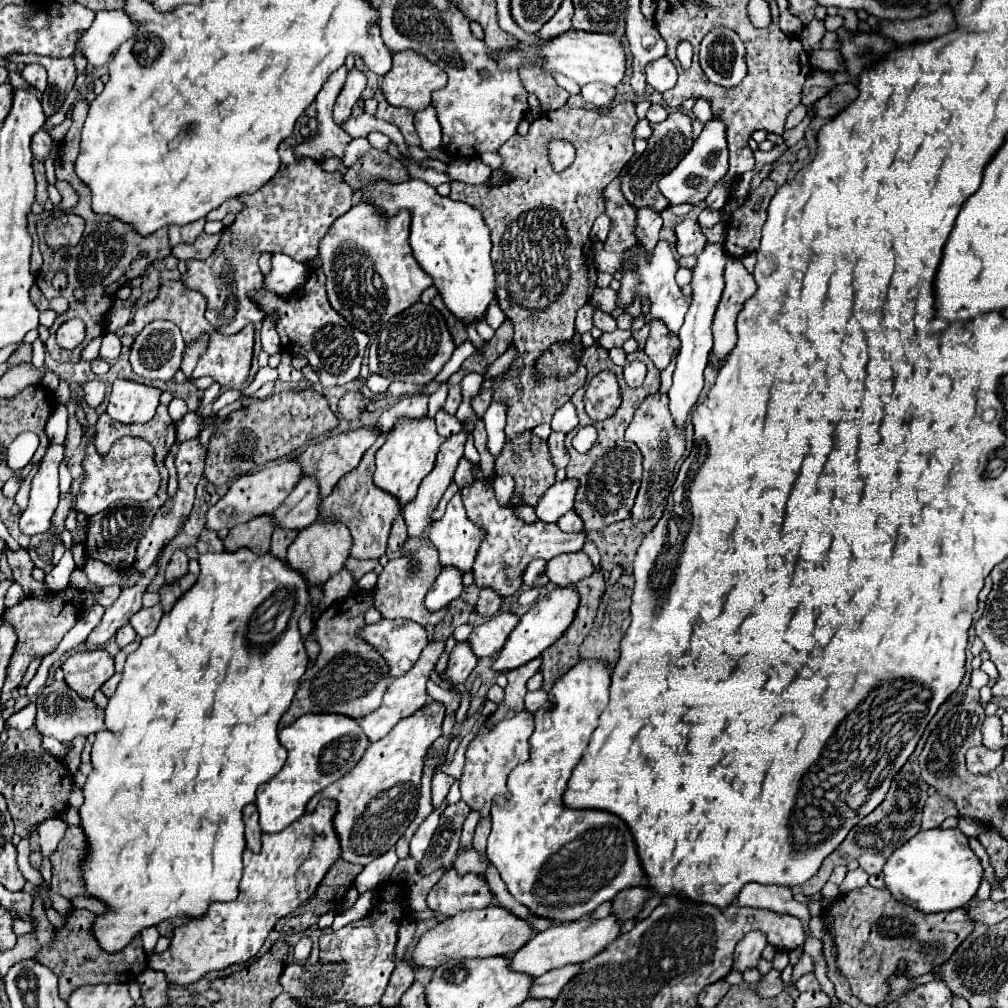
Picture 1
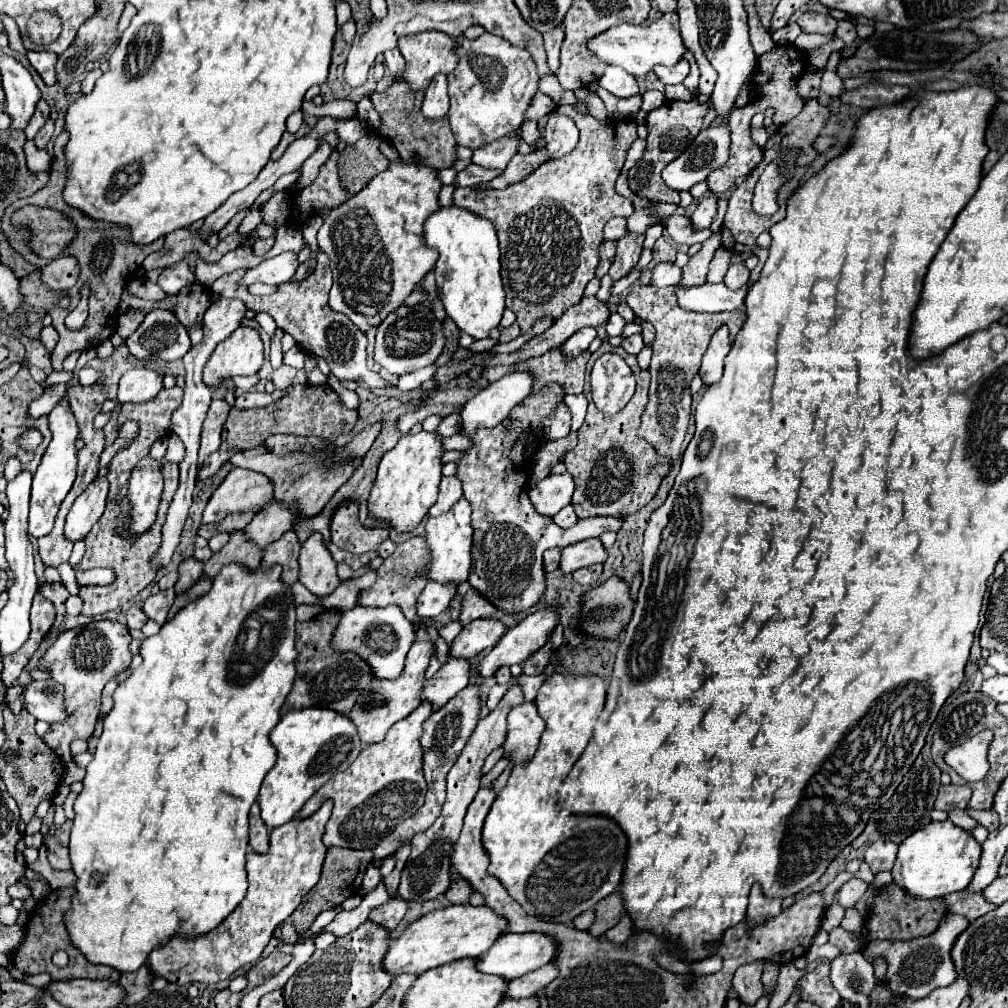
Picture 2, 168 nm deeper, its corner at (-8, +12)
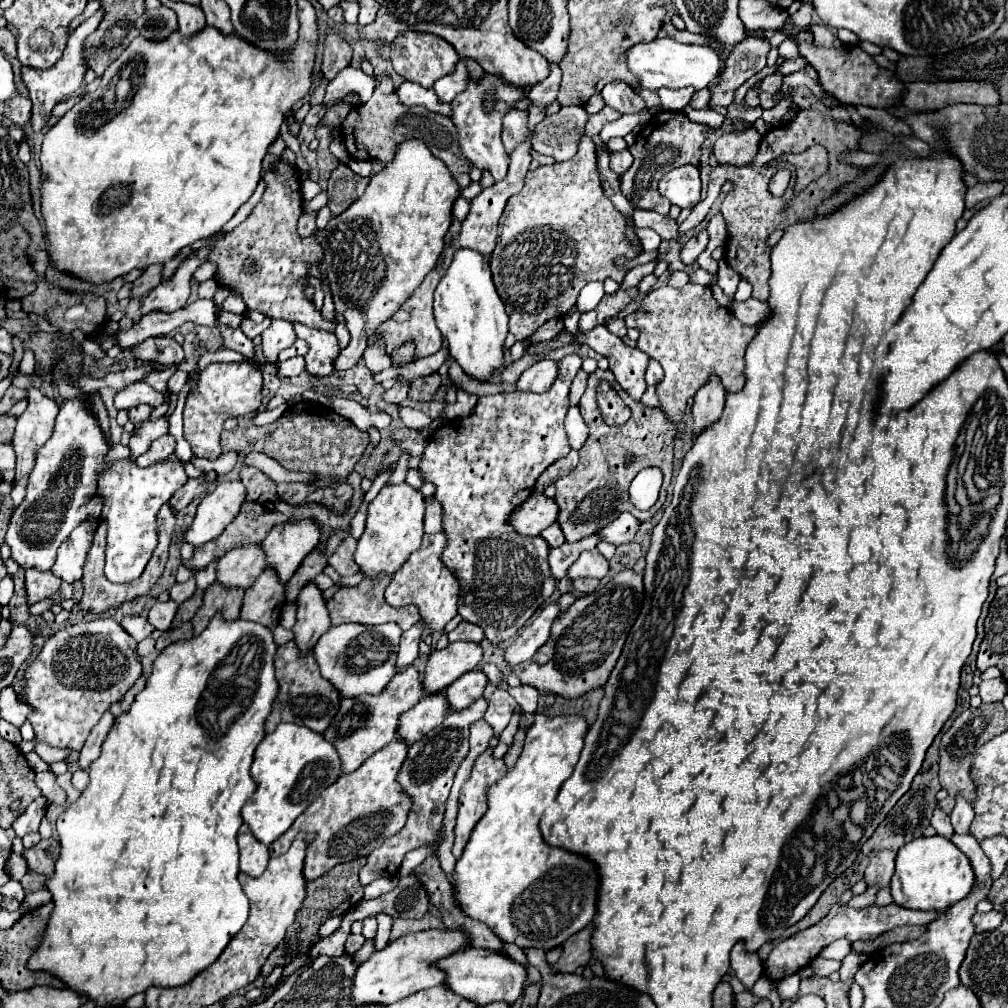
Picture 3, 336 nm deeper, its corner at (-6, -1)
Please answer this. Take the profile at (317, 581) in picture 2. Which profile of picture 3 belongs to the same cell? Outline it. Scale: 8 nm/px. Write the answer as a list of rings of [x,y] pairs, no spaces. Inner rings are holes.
[[[310,582],[302,588],[298,594],[298,616],[296,616],[294,640],[302,652],[308,652],[318,638],[330,630],[330,614],[326,608],[326,598],[322,596],[322,590]]]

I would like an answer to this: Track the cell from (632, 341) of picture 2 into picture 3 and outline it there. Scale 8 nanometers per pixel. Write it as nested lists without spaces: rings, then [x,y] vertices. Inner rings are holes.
[[[604,324],[592,328],[586,334],[578,336],[578,344],[588,344],[596,352],[608,358],[610,370],[614,372],[616,380],[622,388],[636,400],[640,400],[642,392],[646,390],[644,372],[648,366],[648,354],[640,352],[638,348],[626,346],[618,336],[614,336]]]

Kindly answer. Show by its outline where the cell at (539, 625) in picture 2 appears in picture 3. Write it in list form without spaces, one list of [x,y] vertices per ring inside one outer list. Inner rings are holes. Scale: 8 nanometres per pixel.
[[[472,670],[460,676],[456,682],[452,682],[446,688],[446,698],[450,702],[450,710],[460,710],[474,700],[478,700],[484,694],[484,688],[488,684],[488,676],[484,676],[482,670]]]

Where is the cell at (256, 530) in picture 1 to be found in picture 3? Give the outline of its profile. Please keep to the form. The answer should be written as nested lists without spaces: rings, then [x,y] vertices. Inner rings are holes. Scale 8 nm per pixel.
[[[220,582],[210,584],[204,592],[204,602],[202,602],[200,610],[192,618],[194,634],[200,634],[208,626],[208,620],[216,612],[224,612],[224,618],[228,618],[228,620],[238,618],[240,608],[242,608],[242,600],[244,600],[242,588],[224,588]]]

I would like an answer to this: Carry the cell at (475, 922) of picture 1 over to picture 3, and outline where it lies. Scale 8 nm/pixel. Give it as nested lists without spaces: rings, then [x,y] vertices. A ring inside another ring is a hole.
[[[422,930],[416,934],[406,934],[390,942],[384,950],[374,952],[368,962],[360,964],[354,974],[352,1004],[394,1004],[414,992],[444,984],[444,970],[436,968],[438,960],[468,948],[468,934],[460,930]]]

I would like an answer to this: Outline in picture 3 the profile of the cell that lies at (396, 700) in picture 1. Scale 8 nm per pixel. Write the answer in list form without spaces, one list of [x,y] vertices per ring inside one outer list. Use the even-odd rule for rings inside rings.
[[[416,666],[402,668],[388,688],[380,696],[360,696],[360,698],[344,698],[340,702],[340,710],[334,716],[330,728],[324,732],[324,738],[336,744],[336,750],[342,758],[342,770],[356,770],[366,758],[376,754],[388,742],[398,736],[398,718],[402,712],[410,710],[420,698],[424,698],[424,684],[420,680],[420,672]]]

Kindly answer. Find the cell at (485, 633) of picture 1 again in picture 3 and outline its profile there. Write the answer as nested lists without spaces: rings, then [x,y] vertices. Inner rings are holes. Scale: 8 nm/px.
[[[452,642],[444,650],[434,650],[424,672],[426,692],[434,694],[444,690],[462,674],[474,670],[482,656],[482,646],[476,642]]]

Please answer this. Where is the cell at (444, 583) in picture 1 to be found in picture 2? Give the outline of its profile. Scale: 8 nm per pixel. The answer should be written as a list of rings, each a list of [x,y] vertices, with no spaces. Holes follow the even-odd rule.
[[[428,581],[426,589],[422,591],[422,595],[418,597],[418,603],[416,603],[418,621],[414,621],[414,629],[418,631],[422,627],[424,619],[432,619],[432,617],[440,615],[442,611],[446,611],[448,603],[450,603],[450,599],[454,595],[456,595],[454,583],[434,583],[434,581]]]

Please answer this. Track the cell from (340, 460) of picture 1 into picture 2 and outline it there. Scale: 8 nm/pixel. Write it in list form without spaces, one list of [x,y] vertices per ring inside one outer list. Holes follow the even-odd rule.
[[[237,453],[229,459],[233,466],[248,467],[262,475],[266,475],[274,483],[274,499],[280,503],[298,503],[298,511],[302,517],[318,515],[322,507],[332,499],[332,495],[350,479],[354,473],[352,463],[338,463],[332,469],[326,469],[322,455],[304,455],[304,453],[288,453],[288,455],[272,455],[272,453]]]

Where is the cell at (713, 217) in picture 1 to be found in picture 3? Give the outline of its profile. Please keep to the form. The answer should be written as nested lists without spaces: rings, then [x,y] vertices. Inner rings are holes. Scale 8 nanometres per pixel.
[[[688,282],[684,288],[664,286],[650,290],[640,308],[624,320],[628,328],[640,330],[638,348],[650,358],[656,358],[664,368],[664,378],[656,384],[656,394],[662,412],[676,426],[678,434],[684,434],[682,420],[688,400],[710,374],[718,374],[728,392],[736,392],[744,386],[744,352],[758,330],[740,324],[728,308],[720,306],[710,286]]]

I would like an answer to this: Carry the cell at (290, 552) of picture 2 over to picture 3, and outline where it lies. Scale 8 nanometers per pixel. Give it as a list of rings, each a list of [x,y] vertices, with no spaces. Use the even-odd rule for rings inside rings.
[[[266,568],[256,582],[246,590],[244,594],[244,606],[240,612],[240,618],[264,622],[268,628],[276,628],[280,620],[280,612],[284,608],[286,590],[280,582],[276,570]]]

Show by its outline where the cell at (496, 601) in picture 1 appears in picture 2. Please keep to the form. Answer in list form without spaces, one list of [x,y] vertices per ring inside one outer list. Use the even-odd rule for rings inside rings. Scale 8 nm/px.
[[[470,589],[462,601],[462,611],[460,611],[460,625],[468,625],[470,621],[476,621],[476,619],[488,619],[496,613],[498,609],[488,603],[482,595],[478,595],[474,589]]]

